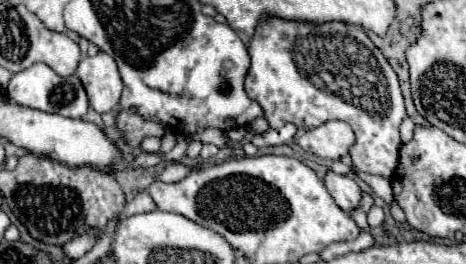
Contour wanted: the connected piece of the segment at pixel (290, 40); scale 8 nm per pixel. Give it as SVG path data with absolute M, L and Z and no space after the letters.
M269 17L257 25L255 35L247 43L247 51L251 57L251 67L245 77L245 91L263 107L269 127L277 129L283 127L283 123L293 123L297 127L311 129L319 123L325 123L327 119L347 121L357 137L355 145L351 147L355 169L383 177L393 175L399 163L399 125L405 115L403 95L397 73L361 27L343 21L311 23Z

